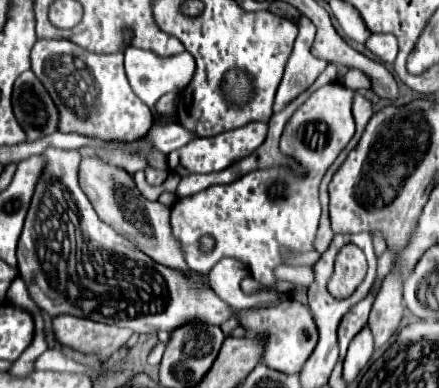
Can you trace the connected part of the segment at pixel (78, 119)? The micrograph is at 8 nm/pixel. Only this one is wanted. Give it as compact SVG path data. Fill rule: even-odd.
M37 40L31 54L31 70L43 82L59 110L59 132L133 142L151 128L151 110L133 94L125 76L121 52L93 54L69 40Z

